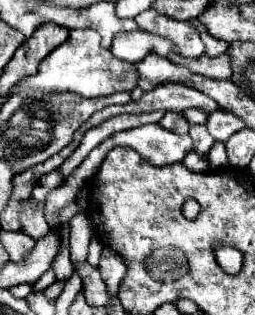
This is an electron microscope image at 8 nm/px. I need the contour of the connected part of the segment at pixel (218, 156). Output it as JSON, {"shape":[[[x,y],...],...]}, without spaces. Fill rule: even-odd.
{"shape":[[[215,141],[215,143],[213,143],[213,147],[211,147],[211,151],[207,153],[207,159],[209,159],[209,163],[211,163],[211,167],[213,167],[213,169],[221,169],[221,167],[225,167],[225,165],[227,165],[225,145],[223,145],[223,143],[219,143],[219,141]]]}

